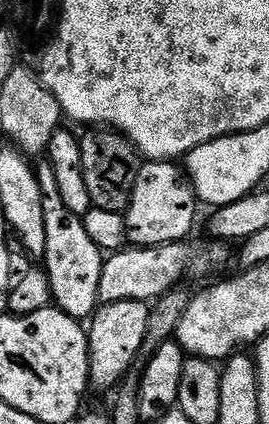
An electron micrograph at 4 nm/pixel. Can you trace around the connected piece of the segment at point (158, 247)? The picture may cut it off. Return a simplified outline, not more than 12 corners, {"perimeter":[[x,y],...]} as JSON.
{"perimeter":[[214,238],[124,246],[103,261],[99,304],[150,302],[227,260]]}

